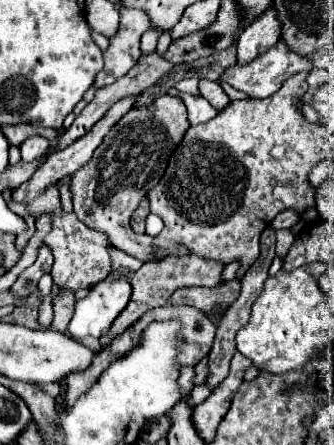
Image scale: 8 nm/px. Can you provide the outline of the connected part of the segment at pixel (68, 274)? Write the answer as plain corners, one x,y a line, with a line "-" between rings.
57,183
47,185
47,189
39,197
29,201
25,207
33,219
37,219
41,215
51,217
51,231
43,239
43,245
47,245
53,253
53,267
51,267
53,285
57,285
59,289
69,289
69,291
89,289
109,275
109,271
111,271
111,257
107,253
107,249
111,245
109,237
101,231
91,231
75,217
75,213
65,213
61,209

